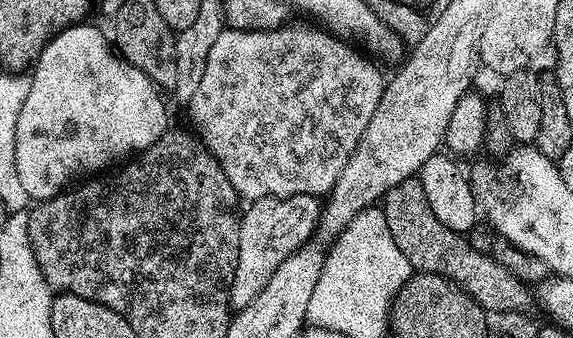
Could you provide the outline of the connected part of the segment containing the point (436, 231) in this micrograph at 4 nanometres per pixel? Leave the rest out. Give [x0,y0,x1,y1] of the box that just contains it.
[380,177,532,312]

